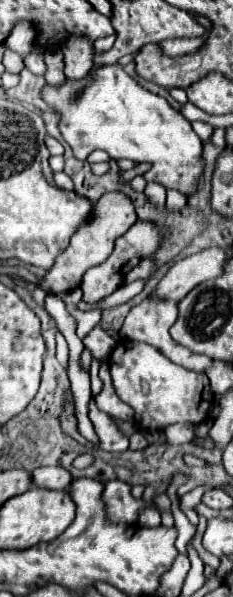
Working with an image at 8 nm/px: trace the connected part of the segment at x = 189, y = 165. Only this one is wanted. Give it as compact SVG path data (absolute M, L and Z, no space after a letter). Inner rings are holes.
M104 66L90 72L84 80L66 80L60 88L46 86L42 96L62 116L60 132L77 159L86 160L94 150L104 150L110 158L128 158L136 164L150 164L148 172L144 172L146 182L162 184L166 190L178 190L186 198L200 190L204 172L202 140L178 110L164 98L142 88L122 66ZM78 90L82 90L82 96L74 100Z

